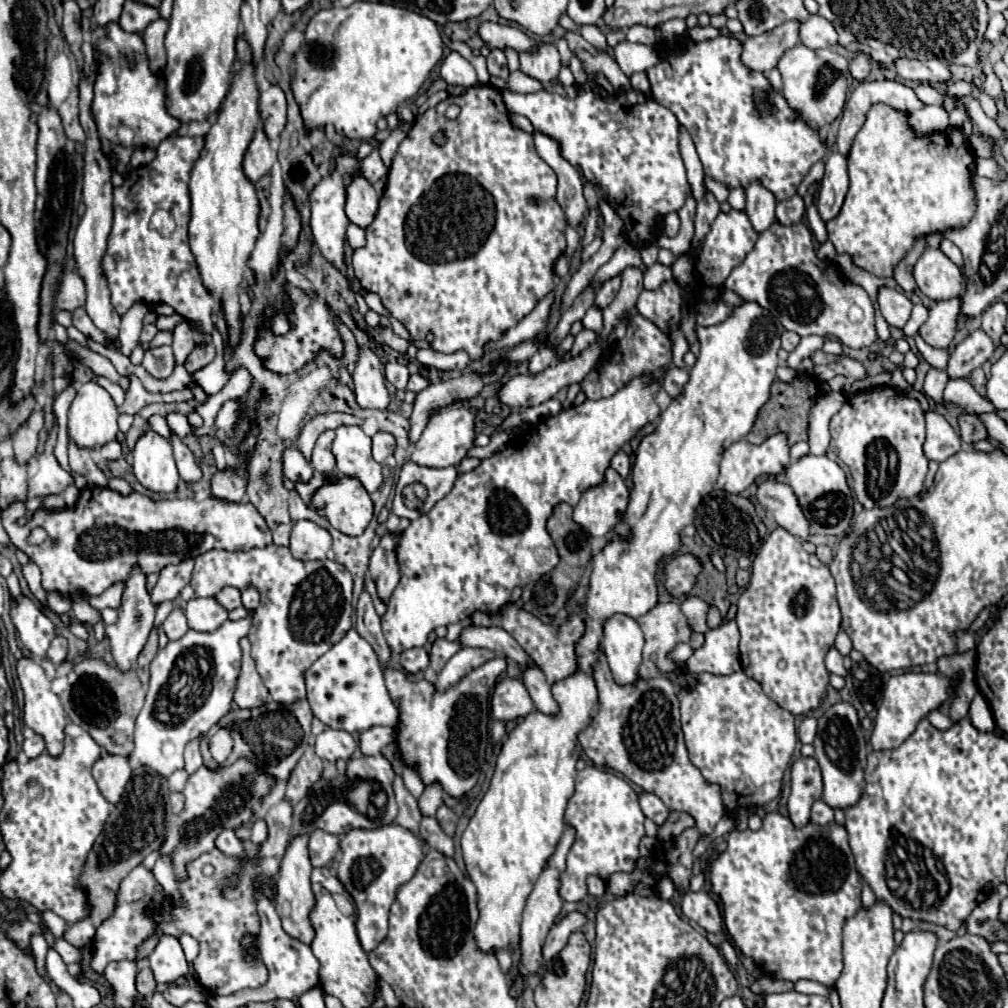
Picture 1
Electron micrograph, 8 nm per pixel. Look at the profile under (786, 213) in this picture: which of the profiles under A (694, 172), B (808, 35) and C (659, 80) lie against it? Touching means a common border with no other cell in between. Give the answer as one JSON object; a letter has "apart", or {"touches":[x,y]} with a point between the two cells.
{"A":"apart","B":"apart","C":{"touches":[787,199]}}

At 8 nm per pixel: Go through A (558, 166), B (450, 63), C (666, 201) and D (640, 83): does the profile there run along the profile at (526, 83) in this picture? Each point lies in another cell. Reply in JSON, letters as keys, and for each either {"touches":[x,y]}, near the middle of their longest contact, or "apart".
{"A":"apart","B":"apart","C":{"touches":[523,93]},"D":"apart"}

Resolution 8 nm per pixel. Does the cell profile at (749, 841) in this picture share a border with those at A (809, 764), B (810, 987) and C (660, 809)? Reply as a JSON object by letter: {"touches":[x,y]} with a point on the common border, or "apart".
{"A":{"touches":[793,823]},"B":{"touches":[815,981]},"C":"apart"}

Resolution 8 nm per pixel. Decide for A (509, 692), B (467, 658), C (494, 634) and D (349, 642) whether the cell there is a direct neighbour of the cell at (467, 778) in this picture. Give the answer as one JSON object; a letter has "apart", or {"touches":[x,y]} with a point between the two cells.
{"A":{"touches":[490,696]},"B":{"touches":[463,675]},"C":{"touches":[503,656]},"D":{"touches":[390,696]}}

